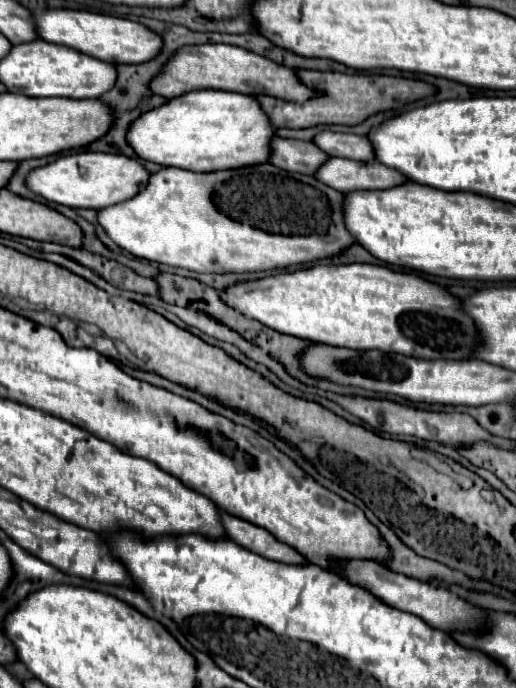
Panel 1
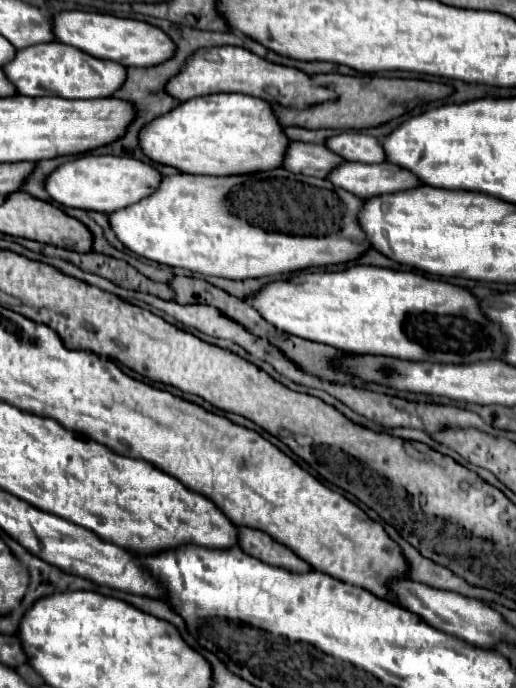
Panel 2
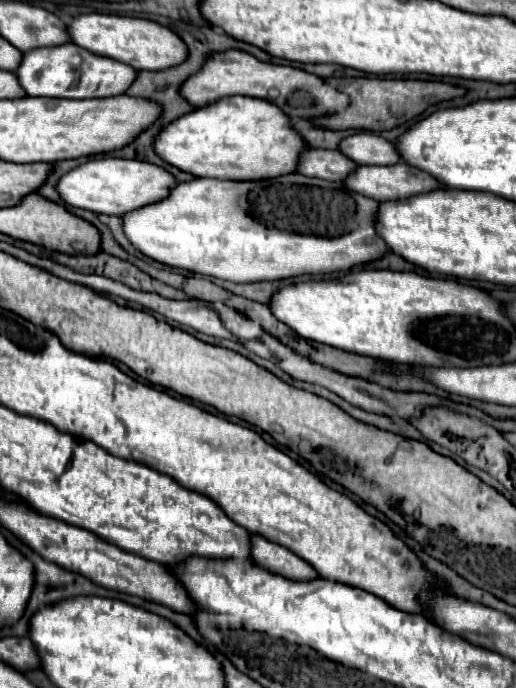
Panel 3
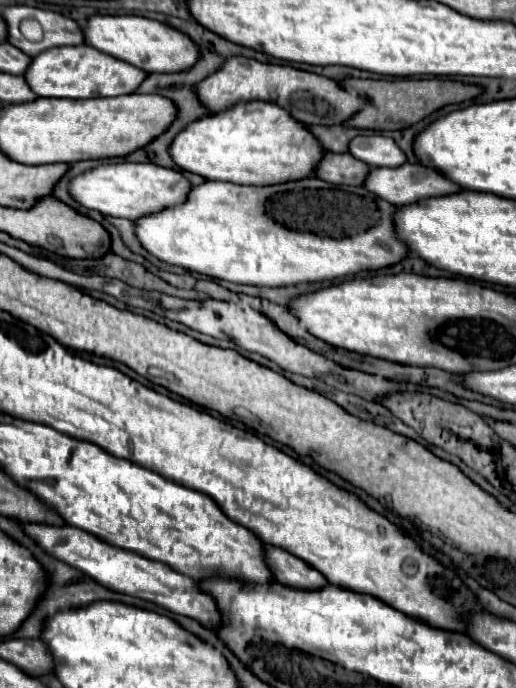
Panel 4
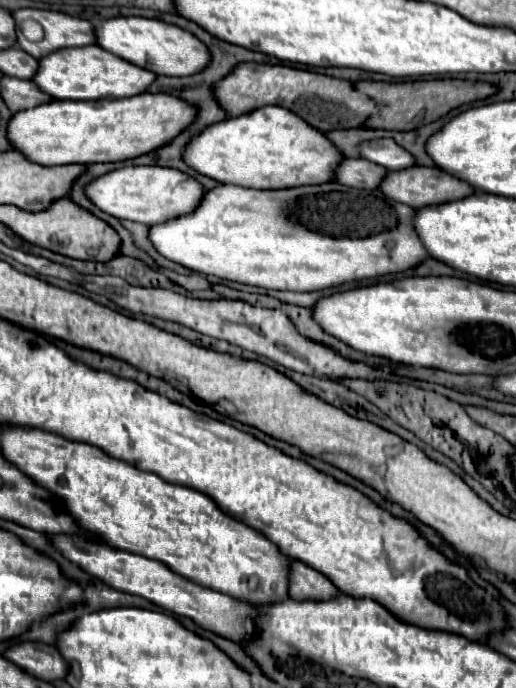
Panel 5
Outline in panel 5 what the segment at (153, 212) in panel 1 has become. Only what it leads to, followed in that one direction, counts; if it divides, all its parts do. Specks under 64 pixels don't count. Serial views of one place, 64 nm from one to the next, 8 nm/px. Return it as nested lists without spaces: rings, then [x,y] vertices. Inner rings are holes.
[[[338,182],[286,190],[252,190],[222,184],[206,190],[192,214],[150,226],[150,240],[168,260],[206,276],[268,290],[318,292],[420,266],[430,256],[414,232],[414,216],[416,210],[412,206],[396,202],[380,190],[358,190]]]

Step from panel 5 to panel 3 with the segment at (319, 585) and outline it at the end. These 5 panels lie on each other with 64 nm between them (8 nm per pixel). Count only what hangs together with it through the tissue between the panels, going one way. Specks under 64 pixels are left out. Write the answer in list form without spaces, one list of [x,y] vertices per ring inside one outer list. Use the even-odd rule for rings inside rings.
[[[252,536],[250,540],[252,540],[252,558],[264,570],[298,582],[308,582],[318,578],[318,572],[308,562],[292,554],[288,548],[268,542],[262,536]]]

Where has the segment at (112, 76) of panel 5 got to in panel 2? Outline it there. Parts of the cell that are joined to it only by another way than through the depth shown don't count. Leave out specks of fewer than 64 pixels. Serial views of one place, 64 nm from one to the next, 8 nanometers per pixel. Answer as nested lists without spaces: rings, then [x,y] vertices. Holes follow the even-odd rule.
[[[62,42],[36,44],[24,50],[18,50],[16,58],[4,68],[6,76],[18,88],[18,94],[24,96],[60,96],[60,98],[106,98],[112,96],[126,78],[126,68],[92,58],[74,46]]]

